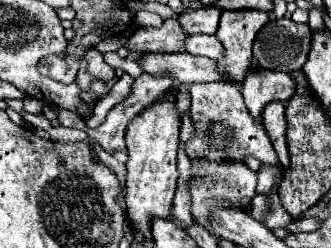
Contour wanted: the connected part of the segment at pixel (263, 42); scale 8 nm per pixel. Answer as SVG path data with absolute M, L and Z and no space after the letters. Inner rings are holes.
M287 17L269 21L255 37L255 65L269 71L295 73L305 65L309 57L311 39L313 33L309 25L295 23Z

